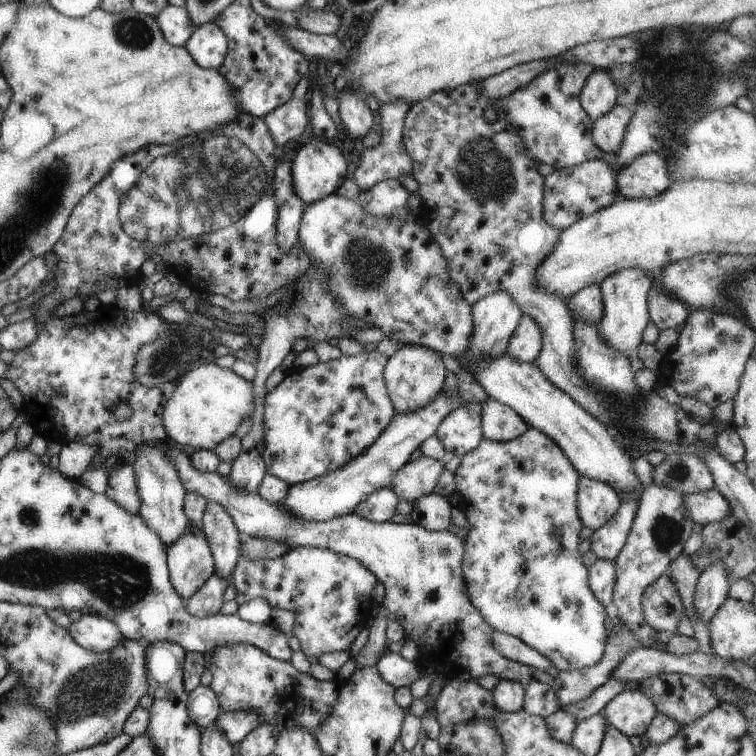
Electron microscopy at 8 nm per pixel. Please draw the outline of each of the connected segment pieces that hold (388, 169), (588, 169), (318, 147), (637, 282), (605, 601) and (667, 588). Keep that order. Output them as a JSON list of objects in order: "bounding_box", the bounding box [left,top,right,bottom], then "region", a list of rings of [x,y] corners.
[{"bounding_box":[352,102,411,192],"region":[[[387,102],[379,108],[380,126],[376,130],[380,135],[380,141],[375,147],[363,150],[352,177],[353,182],[359,186],[359,192],[369,190],[371,186],[382,180],[395,180],[398,177],[411,176],[411,158],[405,152],[402,144],[403,118],[409,107],[410,104],[407,102]]]},{"bounding_box":[543,159,617,231],"region":[[[591,159],[560,169],[553,169],[543,178],[543,220],[547,226],[562,231],[580,218],[589,216],[617,200],[616,175],[611,166],[601,159]]]},{"bounding_box":[291,138,347,205],"region":[[[317,138],[311,144],[301,146],[295,152],[295,157],[291,160],[291,184],[293,184],[293,194],[299,197],[305,205],[311,204],[321,198],[325,198],[343,182],[346,177],[347,164],[345,158],[333,144]]]},{"bounding_box":[597,268,651,356],"region":[[[628,268],[609,274],[599,288],[602,294],[602,315],[597,323],[597,334],[601,336],[605,346],[625,356],[635,356],[641,343],[641,332],[649,317],[647,314],[647,294],[651,288],[651,280],[641,270]]]},{"bounding_box":[588,559,616,608],"region":[[[596,559],[588,567],[589,590],[597,598],[597,602],[610,608],[612,604],[613,584],[616,578],[615,564],[610,560]]]},{"bounding_box":[640,573,686,634],"region":[[[663,573],[645,587],[640,599],[645,622],[655,631],[675,634],[675,628],[686,612],[671,578]]]}]

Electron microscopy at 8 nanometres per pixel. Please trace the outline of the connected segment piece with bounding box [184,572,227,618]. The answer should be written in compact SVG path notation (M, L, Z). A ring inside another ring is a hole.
M215 574L211 576L187 598L184 607L191 616L203 618L219 613L223 600L221 595L225 590L225 582Z

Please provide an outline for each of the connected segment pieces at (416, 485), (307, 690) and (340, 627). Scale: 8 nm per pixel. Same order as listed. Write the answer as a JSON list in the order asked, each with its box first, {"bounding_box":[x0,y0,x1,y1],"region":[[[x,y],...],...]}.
[{"bounding_box":[389,455,444,504],"region":[[[423,455],[407,460],[393,474],[389,490],[397,496],[397,500],[406,500],[413,504],[416,499],[432,493],[443,465],[444,462]]]},{"bounding_box":[209,644,338,734],"region":[[[231,644],[231,646],[217,646],[209,658],[209,672],[211,672],[211,682],[209,688],[217,696],[218,705],[221,711],[231,712],[249,712],[255,710],[259,714],[259,724],[271,722],[277,728],[277,734],[281,732],[282,727],[291,728],[291,726],[301,726],[309,734],[317,730],[321,720],[333,710],[333,703],[337,698],[338,681],[318,681],[308,674],[301,674],[292,665],[287,662],[275,660],[261,652],[254,646],[246,644]]]},{"bounding_box":[227,546,378,658],"region":[[[307,546],[292,548],[285,554],[272,559],[251,560],[240,556],[237,558],[237,564],[233,566],[233,570],[231,570],[231,576],[227,578],[227,583],[231,584],[231,586],[235,588],[234,598],[237,604],[241,604],[242,602],[247,602],[252,598],[259,597],[265,598],[265,600],[269,602],[269,606],[271,608],[282,608],[283,610],[293,612],[294,622],[291,632],[299,641],[301,652],[306,656],[306,658],[311,658],[311,656],[313,656],[313,658],[318,658],[319,654],[323,653],[349,651],[351,644],[353,644],[353,640],[355,640],[355,637],[359,634],[361,629],[369,625],[370,616],[374,613],[375,601],[371,597],[371,592],[373,591],[373,588],[375,588],[377,582],[378,581],[377,578],[375,578],[375,575],[372,572],[369,572],[369,570],[367,570],[357,559],[345,556],[343,554],[337,554],[331,550],[327,550],[327,548]]]}]

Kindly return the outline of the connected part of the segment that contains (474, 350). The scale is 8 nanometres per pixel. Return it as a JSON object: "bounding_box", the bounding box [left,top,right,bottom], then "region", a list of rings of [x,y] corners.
{"bounding_box":[469,290,521,358],"region":[[[504,290],[493,291],[474,302],[471,308],[474,334],[469,342],[471,356],[495,358],[505,353],[521,315],[514,297]]]}

